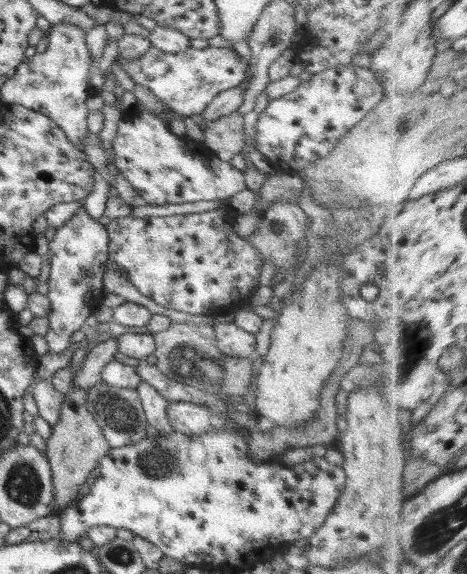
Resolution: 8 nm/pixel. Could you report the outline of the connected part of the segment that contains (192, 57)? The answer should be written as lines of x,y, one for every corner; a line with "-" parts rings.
154,45
137,59
119,58
119,64
134,83
148,87
165,106
183,116
202,114
216,95
236,88
247,79
248,63
228,47
188,47
185,51
169,53

